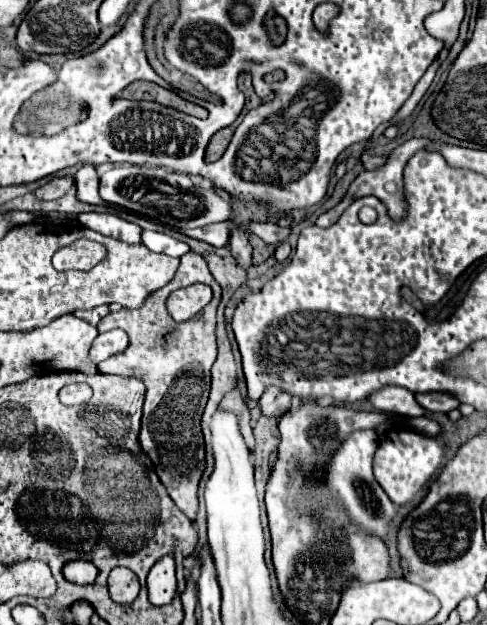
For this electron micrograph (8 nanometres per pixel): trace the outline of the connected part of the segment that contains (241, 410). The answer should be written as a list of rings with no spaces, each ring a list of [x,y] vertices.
[[[234,389],[232,393],[228,393],[220,405],[222,405],[222,409],[232,411],[238,417],[240,433],[244,435],[244,441],[246,441],[246,445],[250,449],[250,455],[254,455],[254,435],[252,435],[252,427],[250,427],[250,411],[248,411],[248,405],[242,399],[240,391]]]

